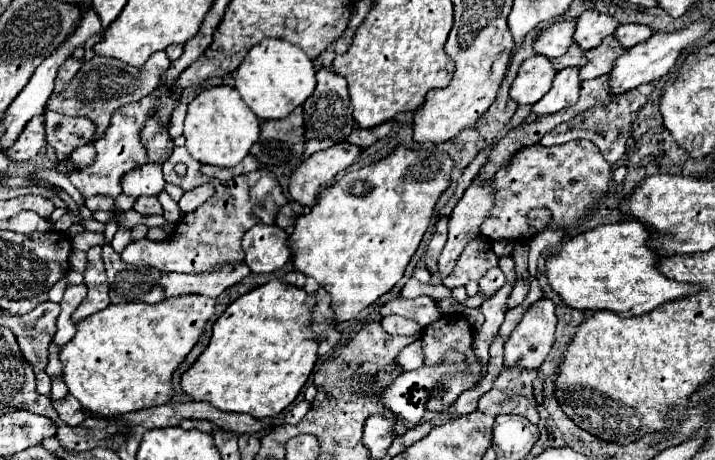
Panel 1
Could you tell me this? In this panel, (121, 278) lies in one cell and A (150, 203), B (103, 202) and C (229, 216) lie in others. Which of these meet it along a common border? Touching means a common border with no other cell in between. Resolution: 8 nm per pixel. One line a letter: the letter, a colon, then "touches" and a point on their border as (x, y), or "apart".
A: apart
B: apart
C: touches (139, 266)

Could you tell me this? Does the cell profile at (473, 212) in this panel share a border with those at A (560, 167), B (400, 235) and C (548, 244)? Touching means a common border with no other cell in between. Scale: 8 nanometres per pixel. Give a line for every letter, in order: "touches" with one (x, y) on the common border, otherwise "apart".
A: touches (490, 208)
B: apart
C: apart

